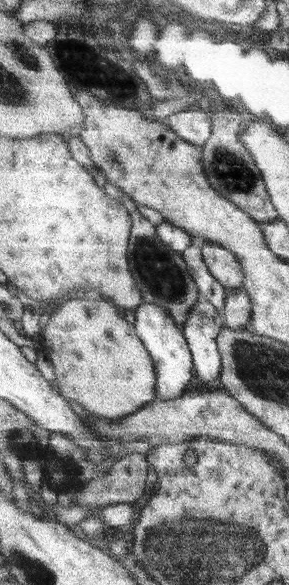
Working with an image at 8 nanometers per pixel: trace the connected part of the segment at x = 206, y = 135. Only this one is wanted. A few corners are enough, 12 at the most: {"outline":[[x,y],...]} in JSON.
{"outline":[[208,107],[167,117],[183,140],[204,147],[212,136]]}

